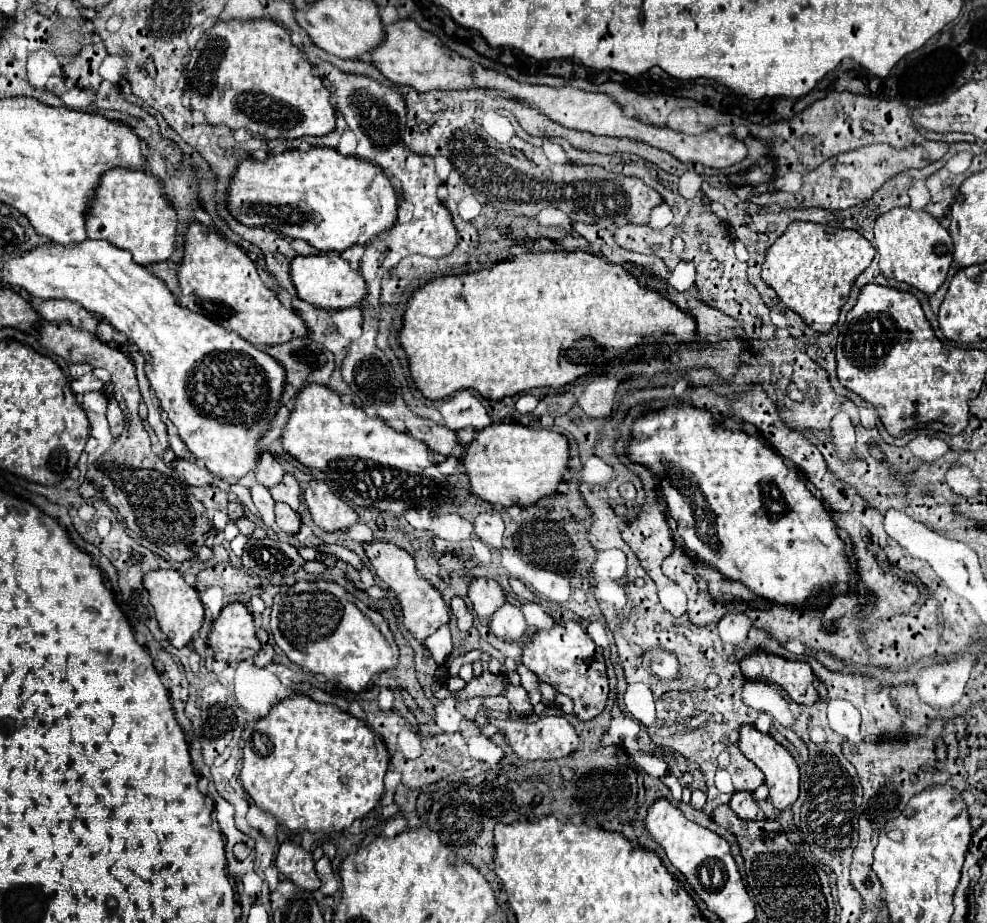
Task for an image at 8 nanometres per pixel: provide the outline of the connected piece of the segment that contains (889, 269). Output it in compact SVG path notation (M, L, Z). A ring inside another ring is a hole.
M894 208L874 222L880 270L886 278L906 282L924 294L934 294L946 280L952 264L952 238L948 230L928 212L912 208Z

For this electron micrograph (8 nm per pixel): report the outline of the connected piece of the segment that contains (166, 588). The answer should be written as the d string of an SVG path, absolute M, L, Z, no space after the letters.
M152 570L144 576L144 586L150 592L150 604L156 610L156 620L174 648L184 648L200 630L204 622L204 606L200 602L198 590L188 586L176 570Z

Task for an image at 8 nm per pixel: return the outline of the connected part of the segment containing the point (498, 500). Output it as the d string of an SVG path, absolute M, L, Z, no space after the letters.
M494 422L476 434L462 462L470 476L472 492L478 498L500 506L530 506L558 492L558 484L564 482L570 470L570 446L566 436L552 430L532 430L514 422Z

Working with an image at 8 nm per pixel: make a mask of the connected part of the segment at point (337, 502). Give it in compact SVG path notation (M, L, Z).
M312 480L308 484L304 490L304 502L310 508L314 524L328 532L344 530L358 522L358 514L338 496L334 496L332 490L320 480Z

